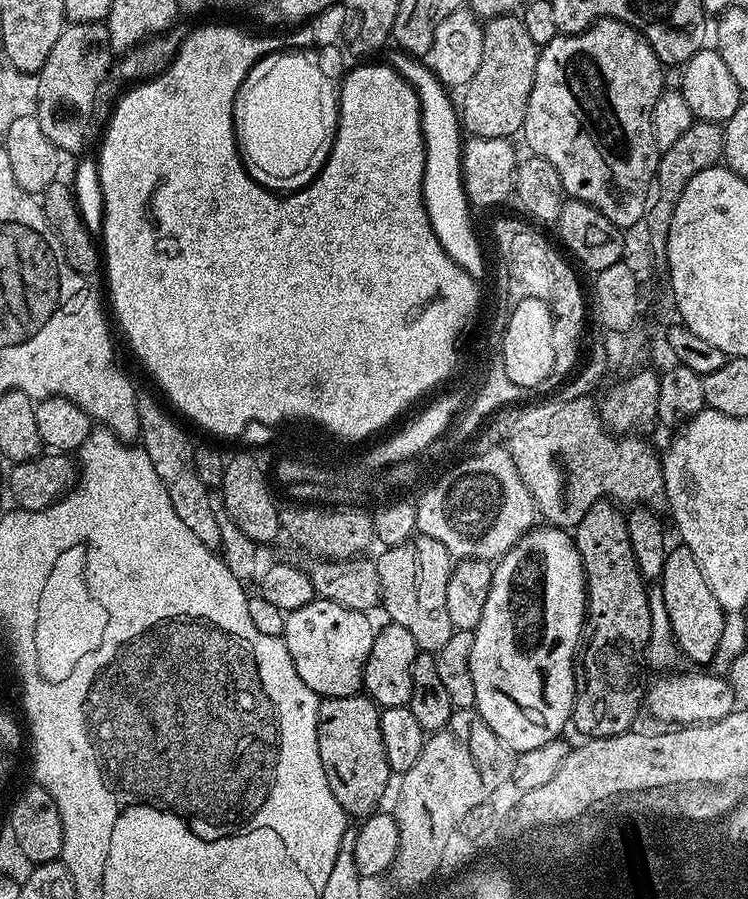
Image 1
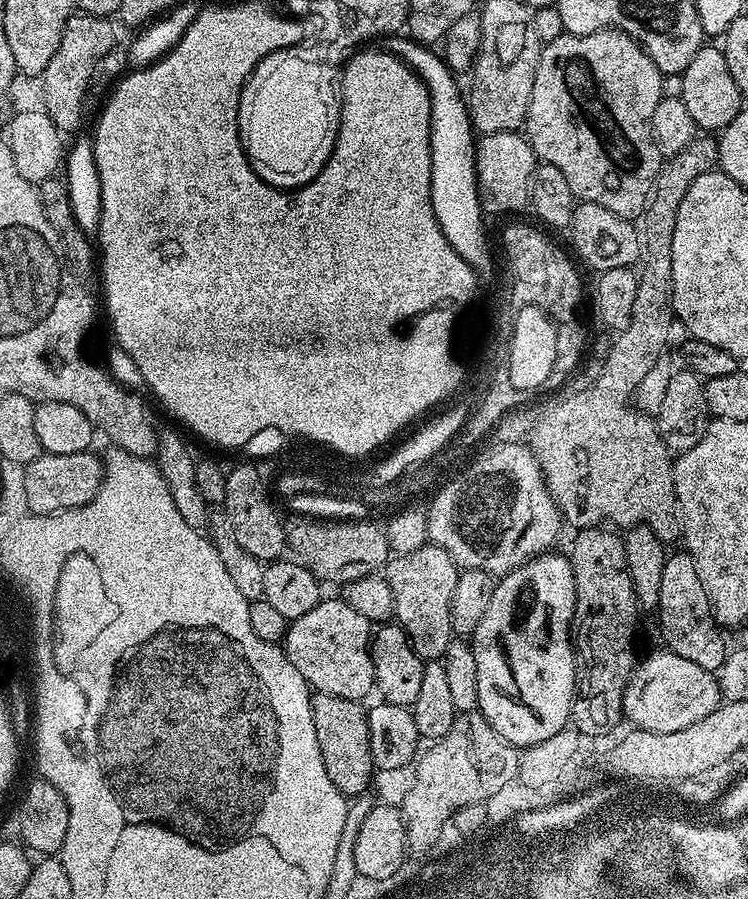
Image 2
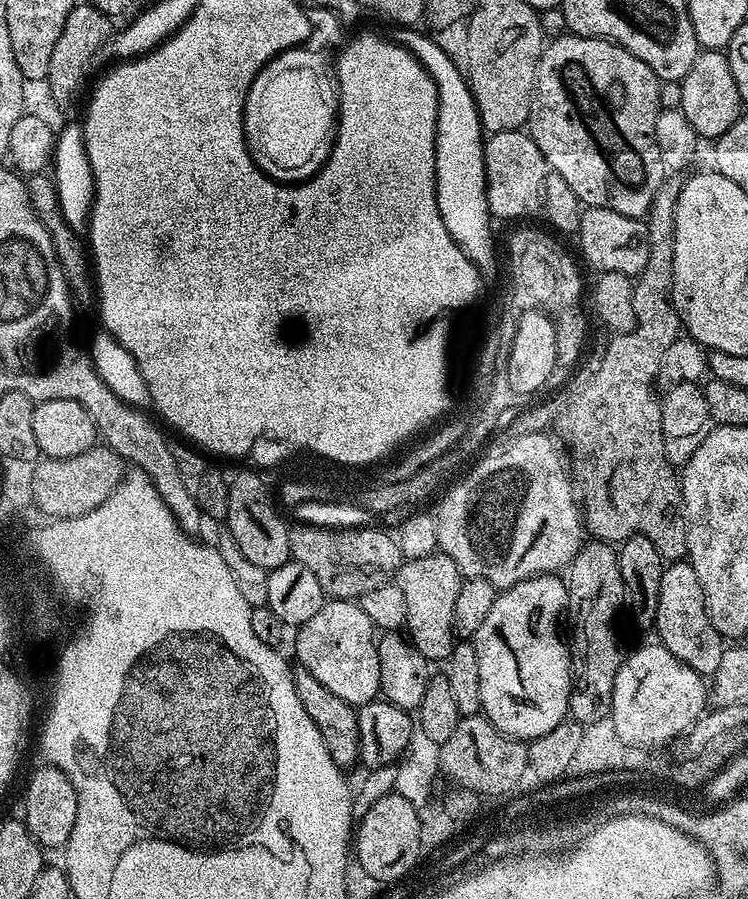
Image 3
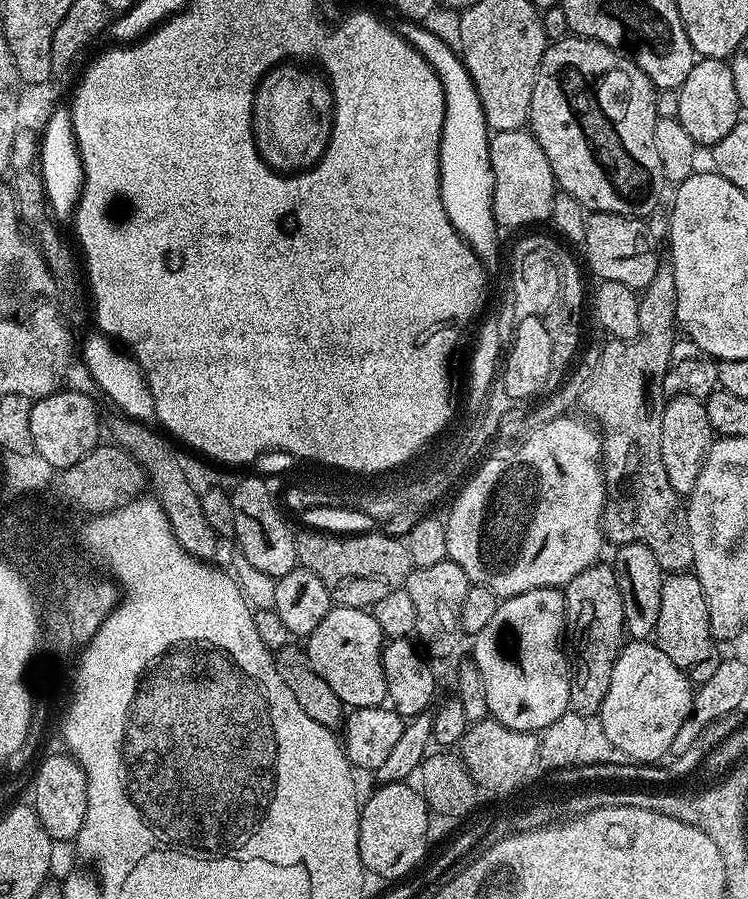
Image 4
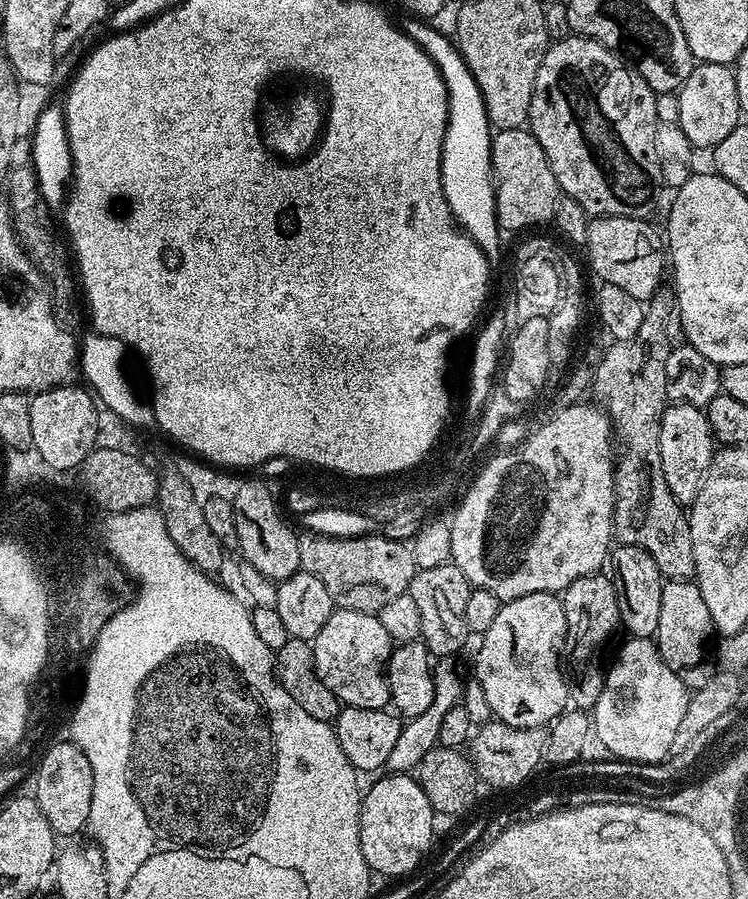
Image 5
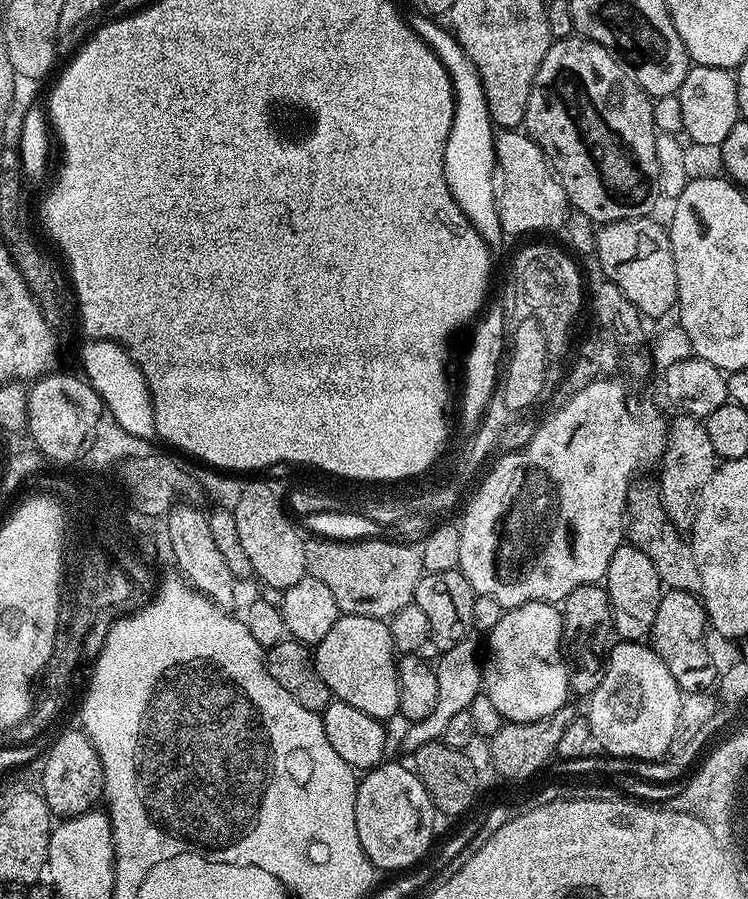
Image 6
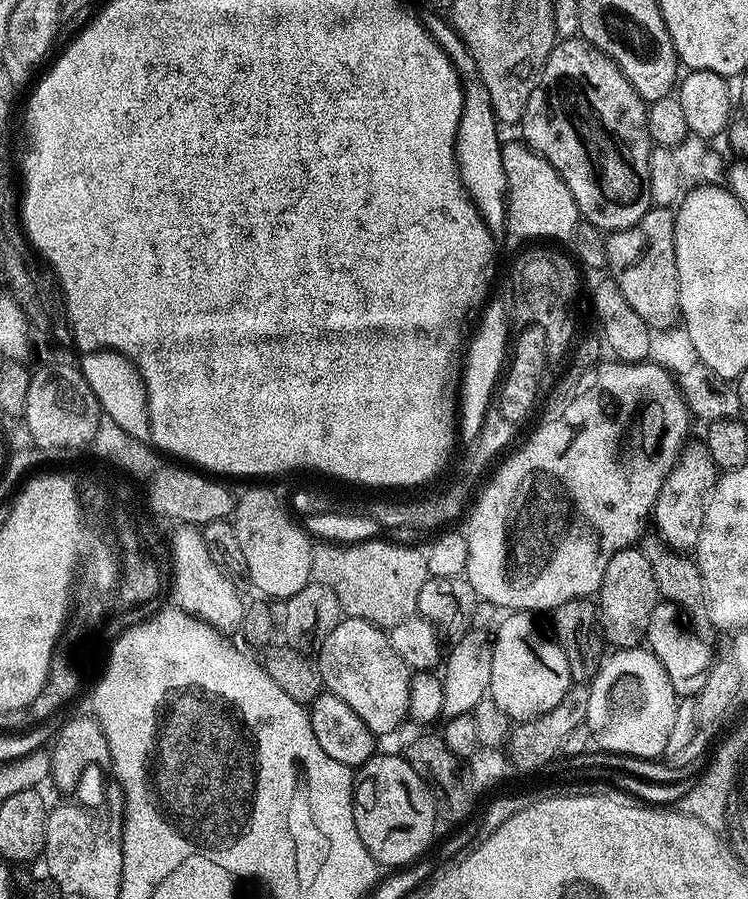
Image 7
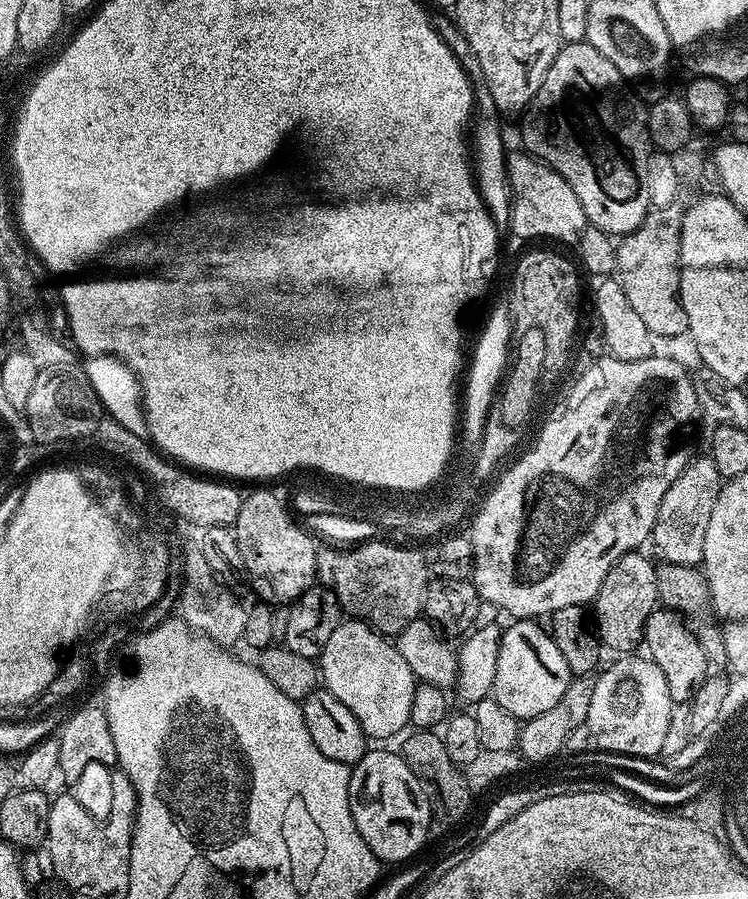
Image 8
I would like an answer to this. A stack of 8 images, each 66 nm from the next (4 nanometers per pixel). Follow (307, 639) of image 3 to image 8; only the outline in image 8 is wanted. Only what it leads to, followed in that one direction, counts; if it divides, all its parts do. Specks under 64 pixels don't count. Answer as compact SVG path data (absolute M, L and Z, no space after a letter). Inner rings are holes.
M355 618L341 622L320 651L318 672L323 687L358 718L365 736L373 741L399 737L405 731L403 728L409 727L410 706L414 706L418 681L410 666L406 666L406 658L398 654L395 643L372 625Z

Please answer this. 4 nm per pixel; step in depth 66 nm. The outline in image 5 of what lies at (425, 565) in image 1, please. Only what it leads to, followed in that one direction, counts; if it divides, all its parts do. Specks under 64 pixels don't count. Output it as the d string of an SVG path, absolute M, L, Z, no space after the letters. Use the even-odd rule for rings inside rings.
M451 562L442 566L430 566L417 571L410 582L407 595L418 605L418 615L422 618L420 640L436 658L452 658L456 651L470 639L466 626L466 598L470 598L472 588L466 574Z

